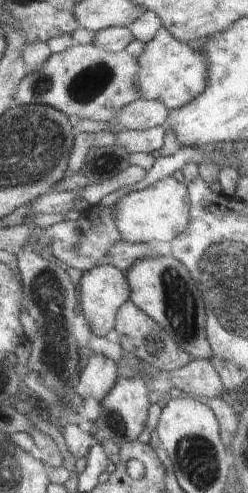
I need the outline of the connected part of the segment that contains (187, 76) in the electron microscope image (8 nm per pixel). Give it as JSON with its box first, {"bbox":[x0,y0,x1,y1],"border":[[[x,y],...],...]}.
{"bbox":[133,28,208,110],"border":[[[160,28],[152,41],[136,58],[137,70],[133,77],[134,89],[140,98],[160,100],[169,110],[175,110],[190,103],[204,91],[208,84],[208,64],[201,49],[194,50],[177,40],[166,28]]]}

